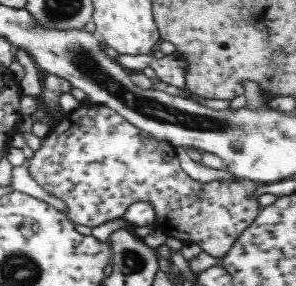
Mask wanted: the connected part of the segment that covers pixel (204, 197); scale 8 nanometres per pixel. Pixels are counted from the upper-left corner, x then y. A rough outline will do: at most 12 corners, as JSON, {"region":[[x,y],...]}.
{"region":[[89,103],[24,164],[93,228],[149,201],[155,228],[227,256],[259,184],[208,184]]}

